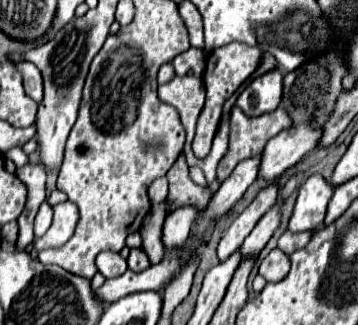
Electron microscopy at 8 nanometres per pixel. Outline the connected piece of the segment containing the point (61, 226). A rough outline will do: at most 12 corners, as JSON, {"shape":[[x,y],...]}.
{"shape":[[71,201],[53,207],[53,223],[33,241],[37,251],[65,245],[77,225]]}

